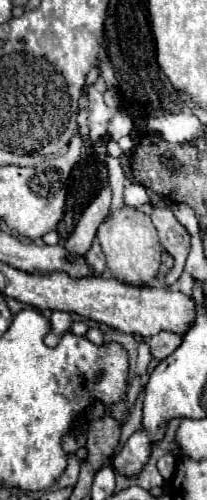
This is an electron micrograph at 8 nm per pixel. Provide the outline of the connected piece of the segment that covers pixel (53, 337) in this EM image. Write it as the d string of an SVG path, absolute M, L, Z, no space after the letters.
M57 310L57 312L51 314L49 322L51 322L51 328L49 328L47 336L45 336L45 344L47 344L49 348L55 348L55 346L59 344L59 340L61 340L67 332L71 332L73 320L71 320L71 314L69 314L69 312L59 312L59 310Z

